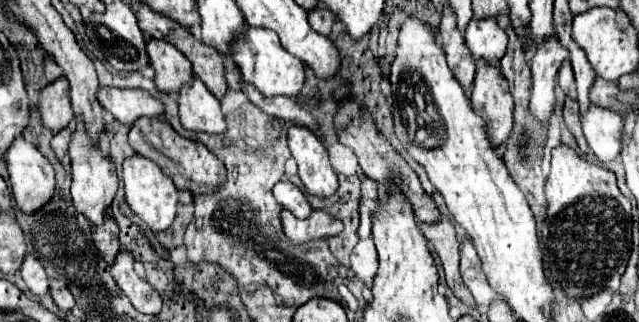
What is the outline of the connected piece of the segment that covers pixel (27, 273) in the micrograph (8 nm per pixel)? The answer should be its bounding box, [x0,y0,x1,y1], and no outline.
[20,255,48,297]

